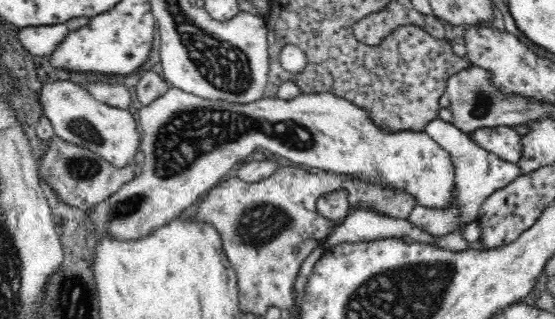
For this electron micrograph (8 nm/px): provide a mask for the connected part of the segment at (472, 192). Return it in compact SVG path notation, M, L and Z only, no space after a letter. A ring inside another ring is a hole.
M439 117L426 124L424 131L450 154L455 171L453 200L444 209L434 209L418 205L412 210L409 221L420 227L420 230L423 230L423 232L430 234L433 238L442 238L446 234L460 232L464 226L474 221L481 210L482 204L489 196L496 192L496 190L511 184L515 178L523 175L523 172L521 172L518 165L504 162L504 160L498 158L498 155L482 149L480 145L474 143L468 137L468 134Z

